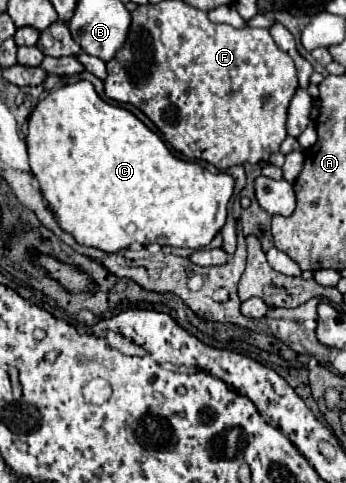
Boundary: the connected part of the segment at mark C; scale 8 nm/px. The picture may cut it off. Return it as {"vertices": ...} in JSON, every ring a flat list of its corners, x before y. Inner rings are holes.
{"vertices":[[79,80,75,84,67,84,67,86,61,86,61,88,55,88,47,94,45,100,41,100,33,114,29,116,29,122,27,122,27,148,29,148,29,164,31,164,31,172,35,174,39,186,41,186,41,192,43,192,43,198,49,202,49,208,51,212,55,214,61,230,65,230,67,234,71,234,79,244,85,244,85,246,95,246,95,248,101,248,105,252,119,252,123,248,129,248,133,242,139,242,143,246,153,244,163,244,163,246,177,246,177,248,193,248,193,250,199,250,203,246,207,246,215,234,223,228,225,220,227,220,227,202,233,194,233,188,235,188,235,180,233,176,229,174,211,174,209,170,201,168,197,162,185,162,185,160,179,160,175,158,165,142,155,134,151,132,139,118,135,118,129,110,125,108,119,108,119,106,111,106,107,104,105,100,101,100,93,88,91,82,87,80]]}

